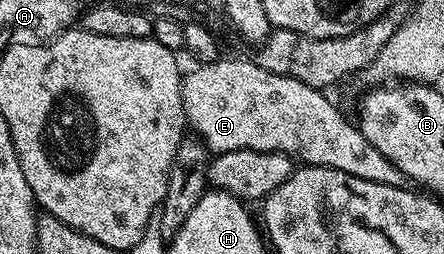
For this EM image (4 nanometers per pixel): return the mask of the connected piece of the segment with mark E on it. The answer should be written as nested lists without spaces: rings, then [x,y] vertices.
[[[217,58],[210,64],[193,67],[193,72],[183,77],[182,102],[184,103],[184,119],[187,127],[192,128],[201,144],[209,153],[219,154],[234,150],[262,150],[263,152],[287,152],[300,156],[305,165],[318,168],[337,168],[346,174],[354,174],[354,178],[366,178],[366,182],[378,182],[386,186],[405,187],[406,177],[386,154],[374,150],[360,133],[359,127],[352,124],[327,100],[325,93],[318,88],[306,86],[306,82],[298,82],[294,78],[286,78],[282,74],[274,74],[266,70],[255,59],[223,60]]]

